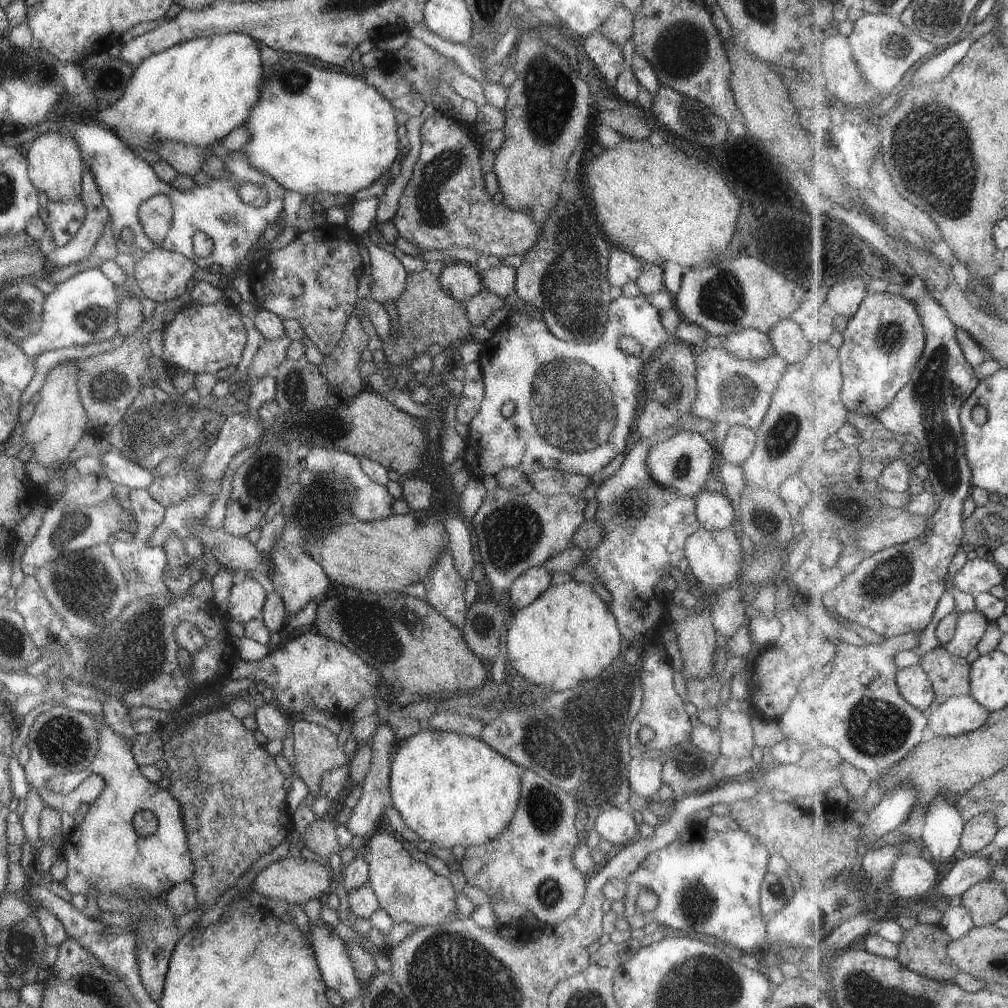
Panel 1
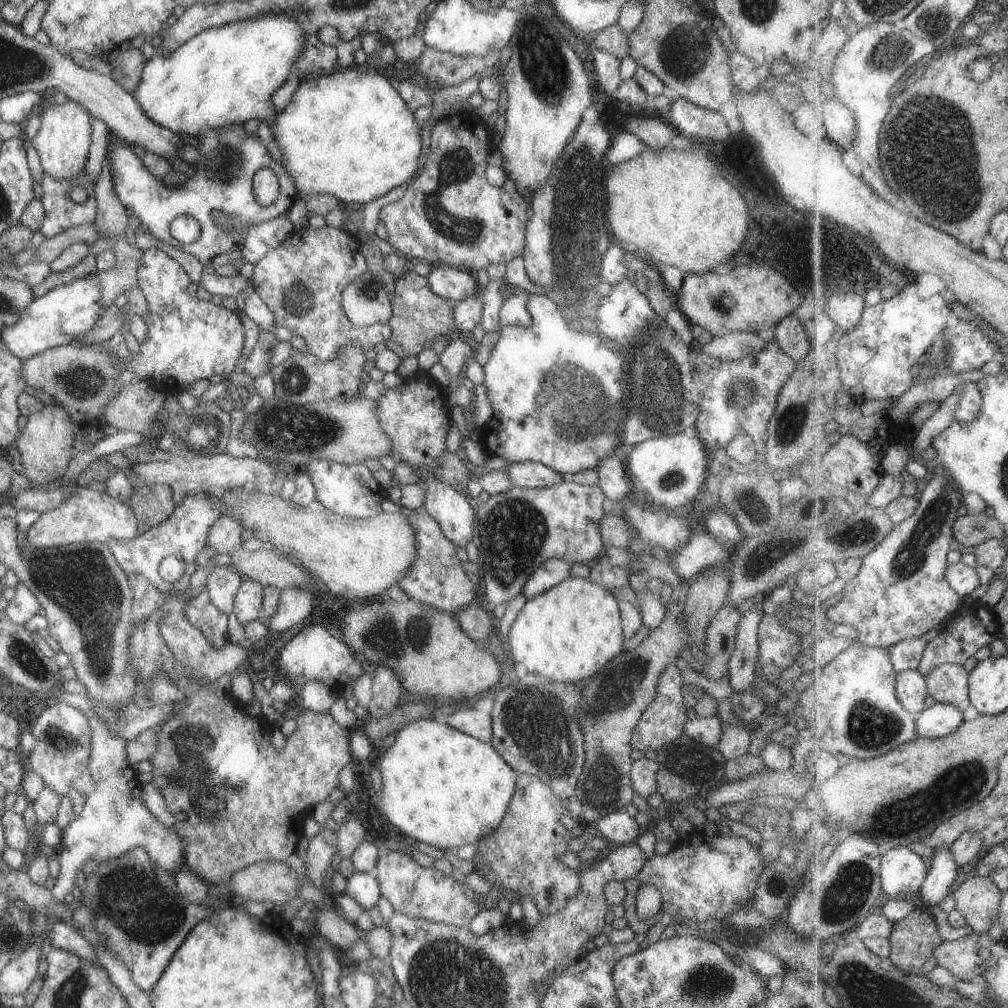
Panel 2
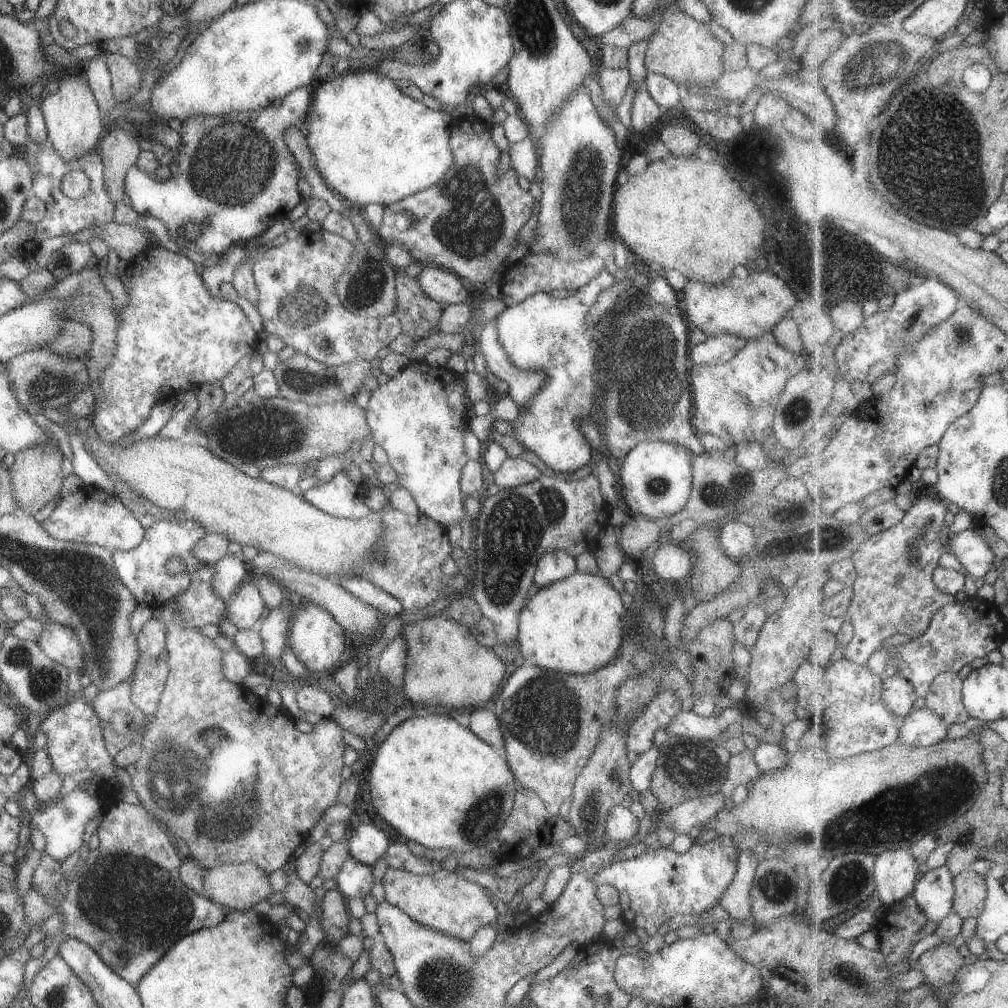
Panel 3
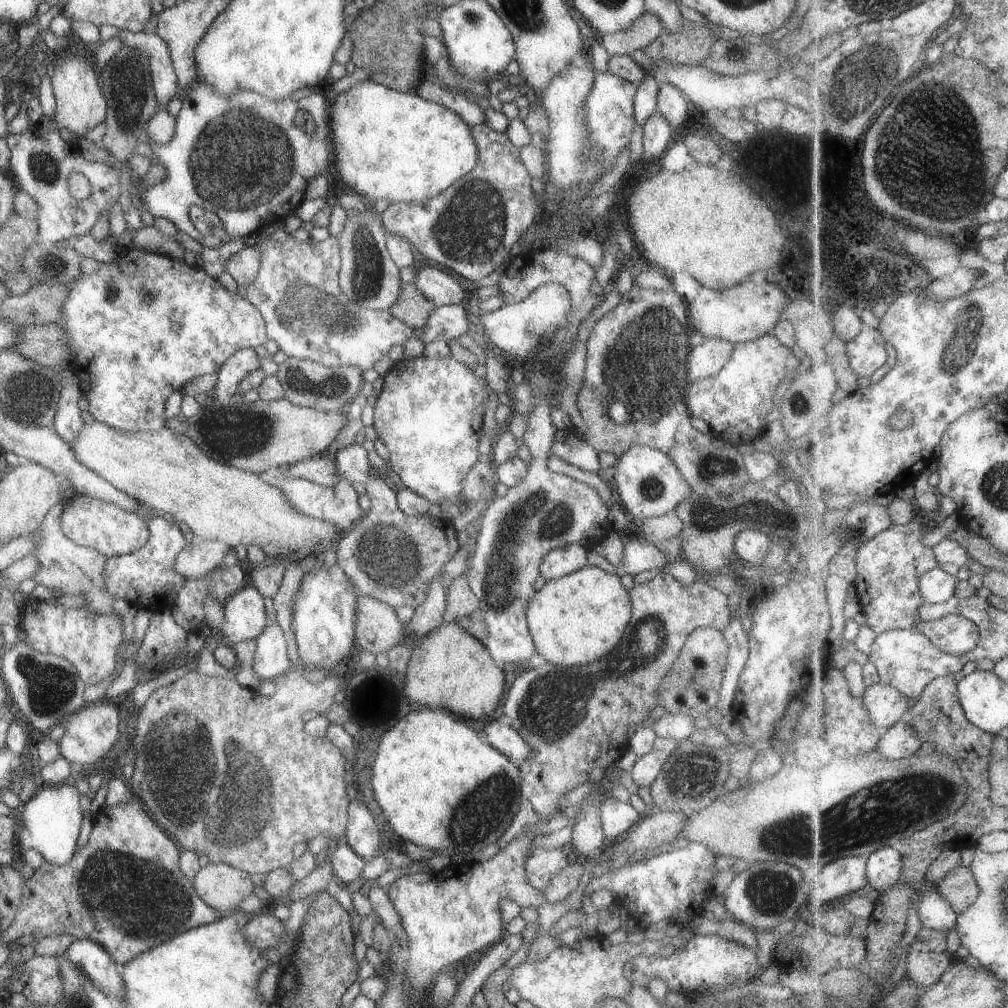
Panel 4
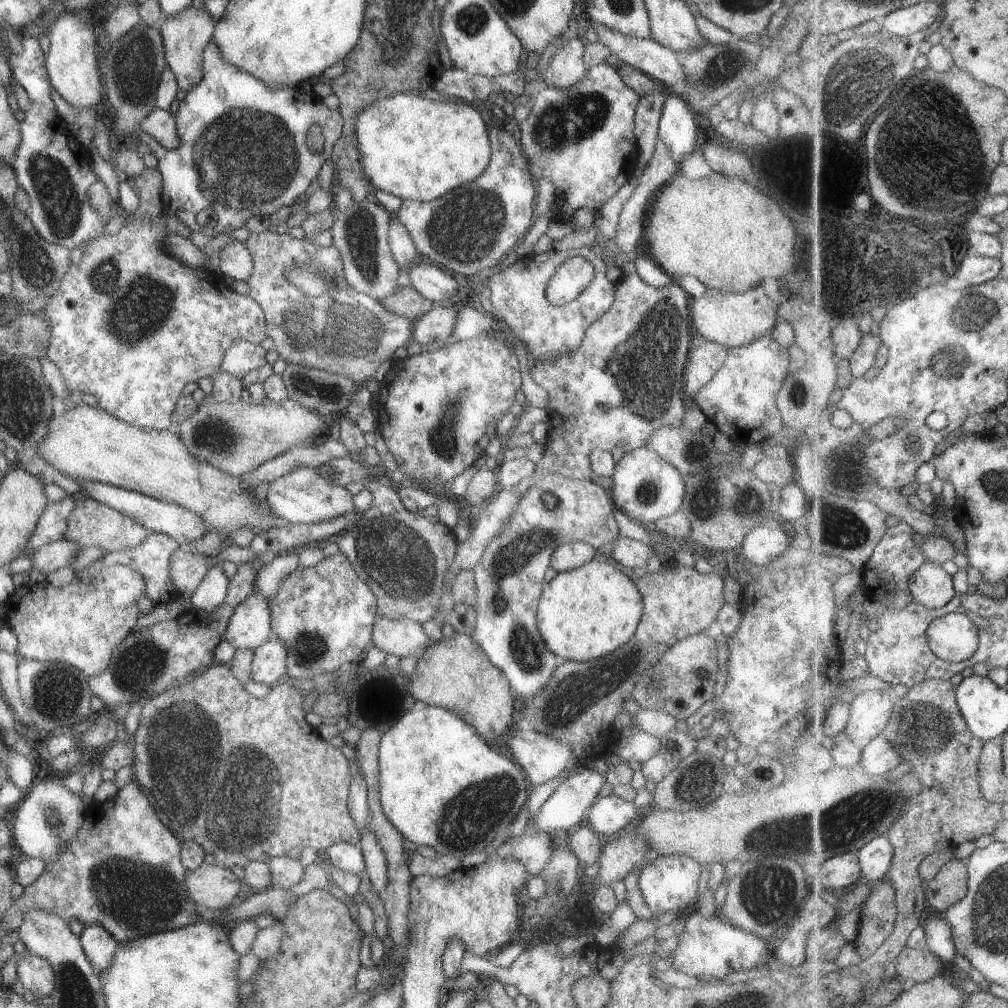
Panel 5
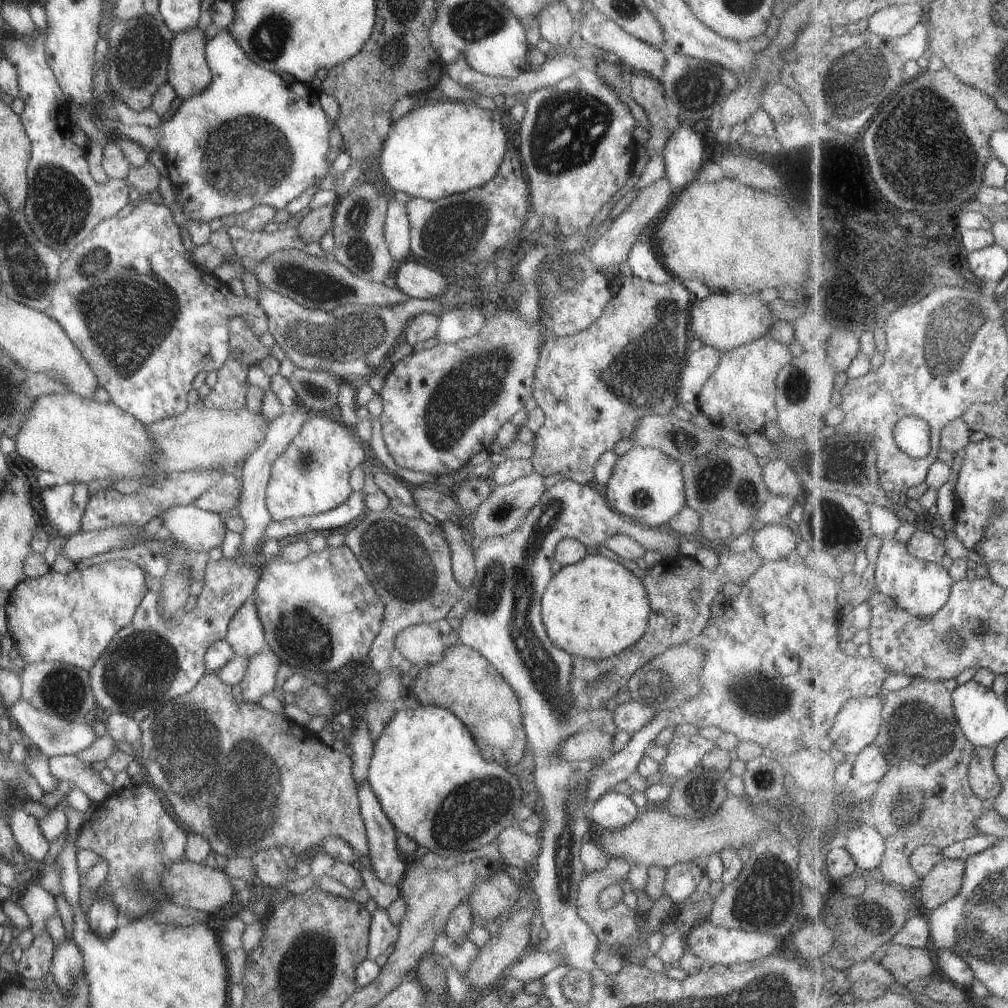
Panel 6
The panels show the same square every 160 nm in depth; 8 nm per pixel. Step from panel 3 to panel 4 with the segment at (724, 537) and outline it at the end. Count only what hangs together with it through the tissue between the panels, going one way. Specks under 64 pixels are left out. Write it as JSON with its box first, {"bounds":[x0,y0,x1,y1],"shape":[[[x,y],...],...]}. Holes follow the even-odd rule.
{"bounds":[733,528,773,567],"shape":[[[747,528],[737,534],[737,538],[733,542],[733,553],[748,567],[761,567],[771,543],[773,541],[767,534]]]}

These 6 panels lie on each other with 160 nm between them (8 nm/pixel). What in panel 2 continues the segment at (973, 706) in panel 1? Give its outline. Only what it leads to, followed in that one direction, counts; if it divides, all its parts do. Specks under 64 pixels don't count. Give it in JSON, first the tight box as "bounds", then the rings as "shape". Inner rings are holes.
{"bounds":[916,703,966,740],"shape":[[[935,703],[916,717],[917,738],[935,740],[950,736],[966,722],[963,712],[955,704]]]}

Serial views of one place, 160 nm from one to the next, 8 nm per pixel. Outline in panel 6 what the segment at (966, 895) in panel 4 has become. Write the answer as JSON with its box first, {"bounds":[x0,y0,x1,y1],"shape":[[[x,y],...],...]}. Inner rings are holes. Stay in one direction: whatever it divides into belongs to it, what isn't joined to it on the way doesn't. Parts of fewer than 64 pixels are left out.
{"bounds":[917,859,966,911],"shape":[[[945,859],[922,879],[917,895],[921,910],[934,911],[956,897],[964,886],[966,860]]]}

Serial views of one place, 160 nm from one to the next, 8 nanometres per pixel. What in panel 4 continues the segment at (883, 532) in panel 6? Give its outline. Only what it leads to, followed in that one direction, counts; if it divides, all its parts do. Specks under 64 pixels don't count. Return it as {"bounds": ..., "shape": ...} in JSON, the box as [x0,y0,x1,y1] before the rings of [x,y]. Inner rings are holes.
{"bounds":[920,566,956,604],"shape":[[[941,566],[921,576],[920,590],[926,603],[941,604],[956,596],[956,576],[947,574]]]}

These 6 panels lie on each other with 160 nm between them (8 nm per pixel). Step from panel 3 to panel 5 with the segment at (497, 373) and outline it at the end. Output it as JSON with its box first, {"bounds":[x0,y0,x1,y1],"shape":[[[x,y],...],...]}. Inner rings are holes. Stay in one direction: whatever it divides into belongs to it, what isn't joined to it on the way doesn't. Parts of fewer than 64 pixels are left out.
{"bounds":[470,473,617,712],"shape":[[[545,473],[543,476],[533,475],[532,485],[519,495],[513,505],[512,513],[507,517],[502,529],[497,531],[483,547],[481,556],[470,568],[473,573],[476,595],[472,604],[475,610],[475,624],[471,632],[471,640],[485,653],[487,660],[497,667],[505,676],[514,700],[514,712],[520,712],[522,704],[536,695],[551,676],[553,669],[564,660],[551,654],[544,645],[537,630],[535,611],[537,599],[544,587],[543,574],[549,566],[549,559],[557,545],[571,540],[581,541],[595,550],[617,538],[617,525],[613,515],[613,502],[608,492],[594,481],[572,479],[557,473]]]}

